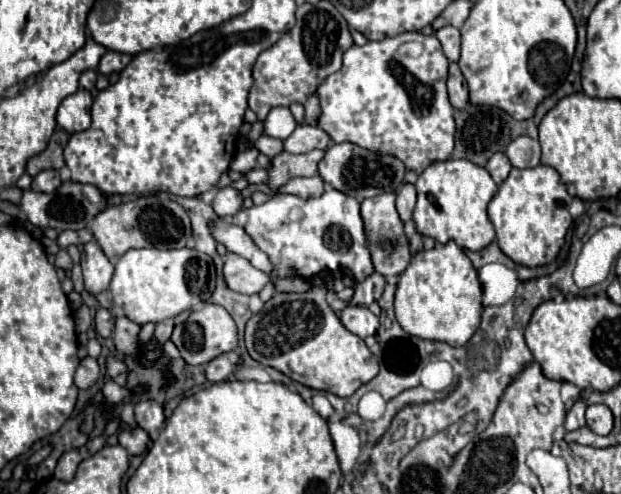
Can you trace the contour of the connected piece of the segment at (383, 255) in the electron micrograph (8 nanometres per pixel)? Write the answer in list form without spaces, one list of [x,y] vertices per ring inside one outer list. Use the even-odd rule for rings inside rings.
[[[379,194],[377,198],[365,198],[361,202],[361,216],[365,220],[365,228],[369,234],[369,250],[375,272],[383,276],[401,274],[405,266],[411,262],[411,250],[409,250],[409,240],[405,238],[403,232],[403,224],[395,210],[395,194]]]

